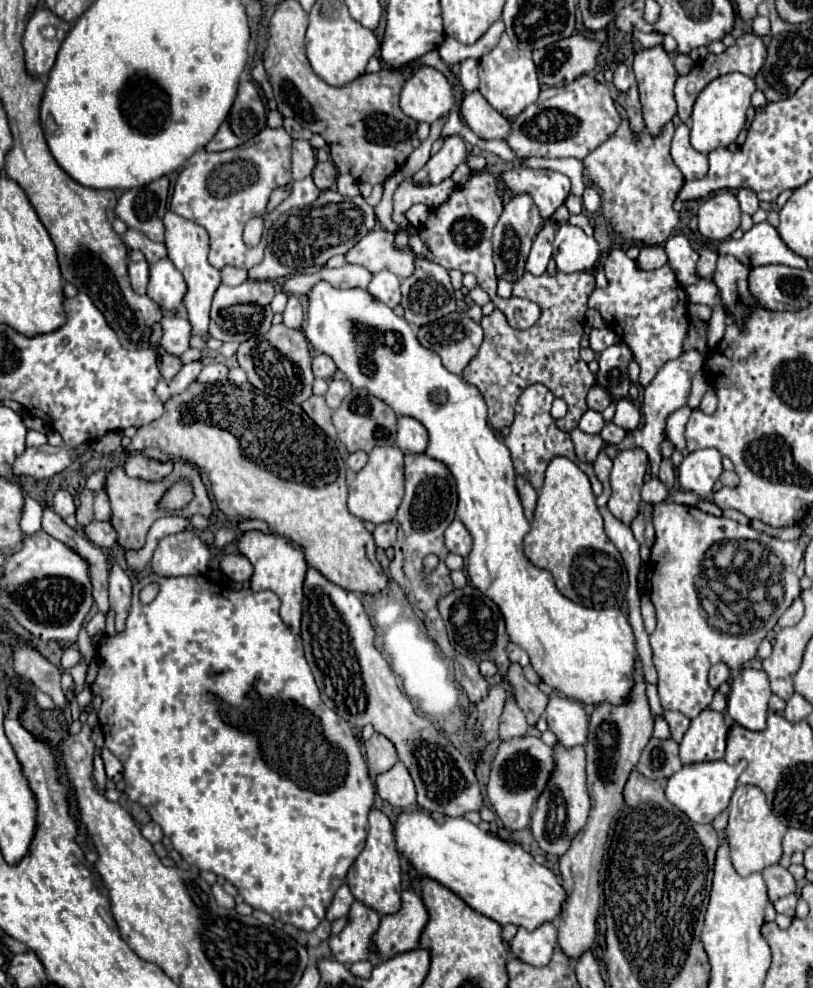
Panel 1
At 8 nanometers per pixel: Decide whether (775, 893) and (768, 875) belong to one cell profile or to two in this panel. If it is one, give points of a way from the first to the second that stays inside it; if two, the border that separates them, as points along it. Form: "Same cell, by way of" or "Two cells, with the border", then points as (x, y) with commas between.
Same cell, by way of (774, 884)

